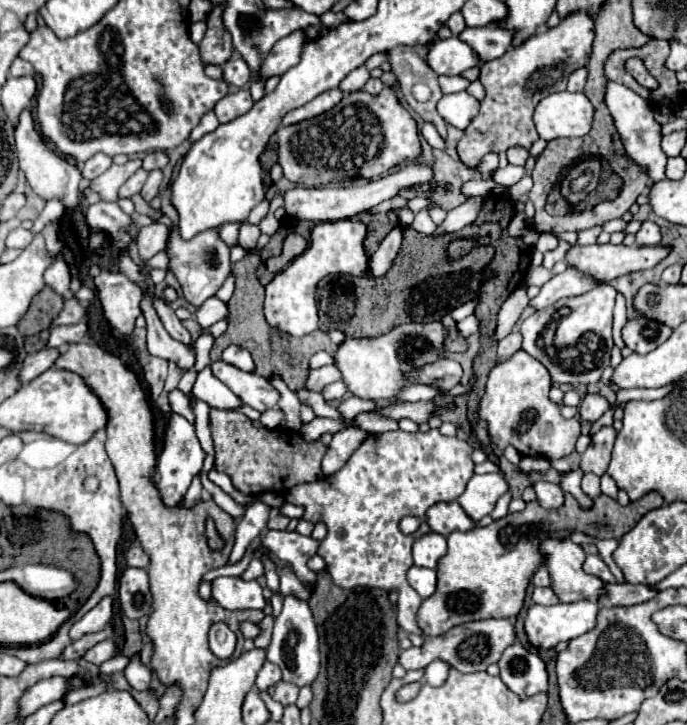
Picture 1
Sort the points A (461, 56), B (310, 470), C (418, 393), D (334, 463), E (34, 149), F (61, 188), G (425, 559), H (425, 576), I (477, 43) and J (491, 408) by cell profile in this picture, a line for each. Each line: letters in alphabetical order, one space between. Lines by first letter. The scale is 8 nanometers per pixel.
A
B
C
D
E F
G
H
I
J

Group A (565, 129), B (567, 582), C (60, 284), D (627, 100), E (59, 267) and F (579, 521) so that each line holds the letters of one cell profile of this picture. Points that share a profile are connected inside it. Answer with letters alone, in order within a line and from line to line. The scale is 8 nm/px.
A
B
C E
D
F

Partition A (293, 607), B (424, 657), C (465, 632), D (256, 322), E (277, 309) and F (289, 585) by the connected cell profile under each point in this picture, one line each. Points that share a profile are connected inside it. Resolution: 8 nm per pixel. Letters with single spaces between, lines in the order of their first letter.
A
B C
D
E
F

